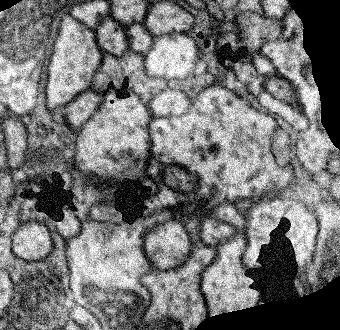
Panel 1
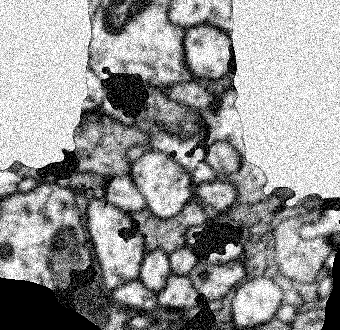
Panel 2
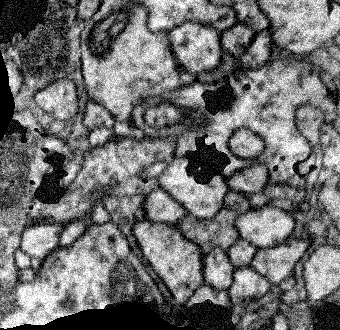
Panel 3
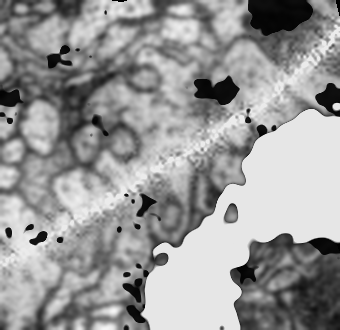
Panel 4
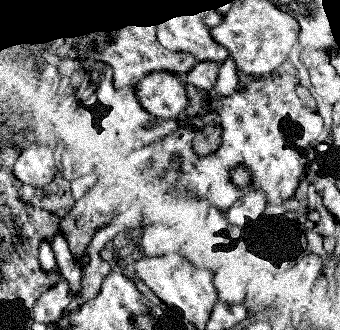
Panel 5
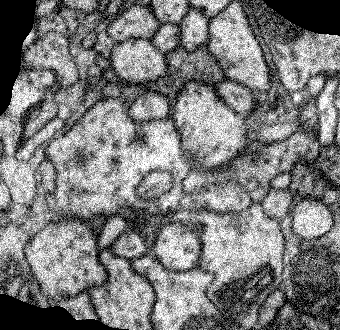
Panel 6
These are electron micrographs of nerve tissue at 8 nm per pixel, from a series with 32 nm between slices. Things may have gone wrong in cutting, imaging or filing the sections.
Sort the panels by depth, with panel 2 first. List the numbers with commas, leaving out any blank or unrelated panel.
2, 3, 4, 5, 6, 1

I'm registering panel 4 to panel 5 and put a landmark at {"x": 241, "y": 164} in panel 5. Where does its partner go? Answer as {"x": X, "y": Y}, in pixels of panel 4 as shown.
{"x": 131, "y": 138}

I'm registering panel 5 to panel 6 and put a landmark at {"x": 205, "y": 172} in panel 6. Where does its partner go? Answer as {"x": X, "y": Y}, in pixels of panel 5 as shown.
{"x": 166, "y": 177}

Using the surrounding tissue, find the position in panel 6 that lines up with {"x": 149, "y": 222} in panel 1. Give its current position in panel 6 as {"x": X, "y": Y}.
{"x": 193, "y": 221}

